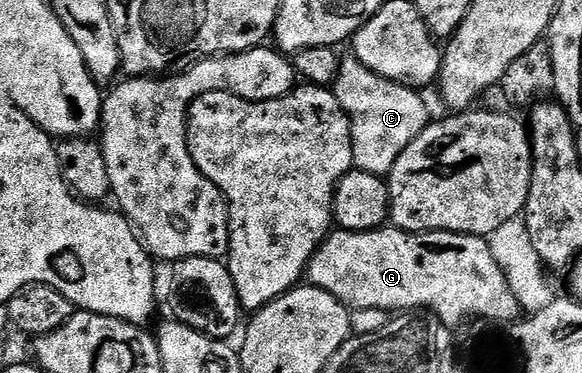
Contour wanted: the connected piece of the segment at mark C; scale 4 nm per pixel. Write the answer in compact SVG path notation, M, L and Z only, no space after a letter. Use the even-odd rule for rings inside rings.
M354 55L340 62L340 70L334 82L338 103L352 128L352 163L364 173L387 175L394 167L398 155L418 139L418 135L430 124L428 105L414 89L394 83L366 67Z

